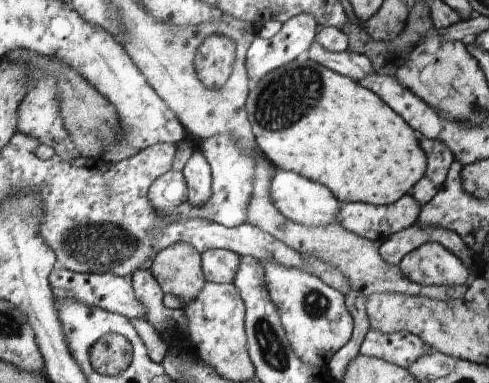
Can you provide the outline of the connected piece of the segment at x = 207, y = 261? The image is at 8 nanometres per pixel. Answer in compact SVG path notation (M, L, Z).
M209 250L200 254L207 282L231 284L237 271L240 255L231 250Z

